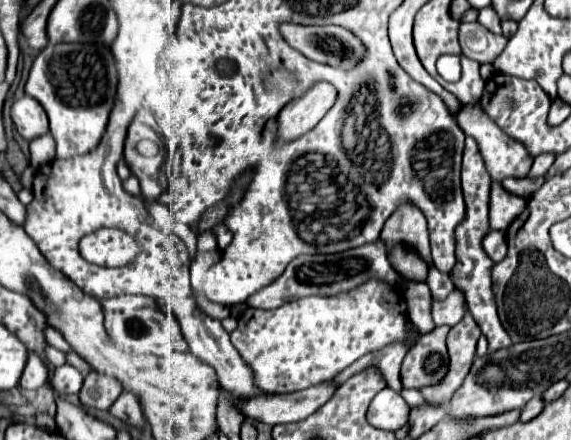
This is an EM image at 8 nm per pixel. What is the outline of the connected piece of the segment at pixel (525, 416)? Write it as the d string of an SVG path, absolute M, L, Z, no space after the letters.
M534 397L532 401L528 401L528 405L524 405L522 413L520 413L520 421L530 421L534 419L544 407L544 401L540 401L540 397Z

